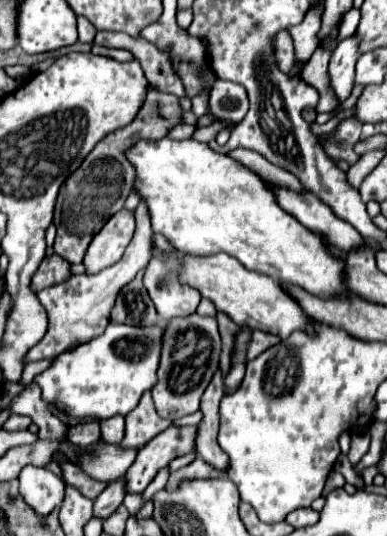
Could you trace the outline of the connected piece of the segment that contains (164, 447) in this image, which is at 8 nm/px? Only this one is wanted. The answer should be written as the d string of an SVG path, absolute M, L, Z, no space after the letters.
M170 425L158 433L148 445L144 445L128 469L128 493L142 493L146 485L156 477L158 469L166 467L178 455L188 455L196 451L196 425L176 427Z

